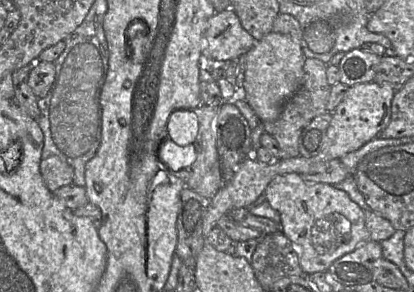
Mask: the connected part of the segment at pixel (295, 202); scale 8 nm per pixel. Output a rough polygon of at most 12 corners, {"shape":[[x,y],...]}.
{"shape":[[275,176],[264,194],[305,276],[370,240],[334,185]]}

